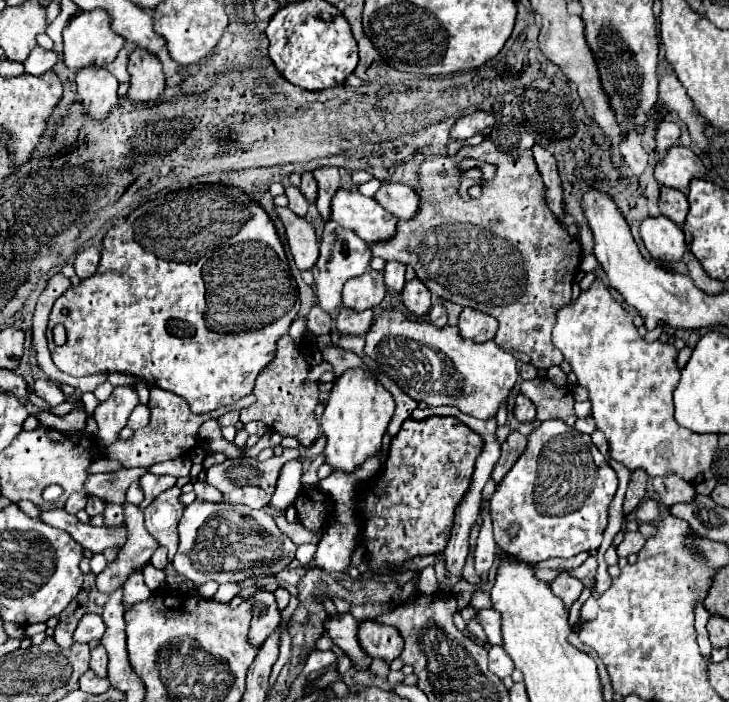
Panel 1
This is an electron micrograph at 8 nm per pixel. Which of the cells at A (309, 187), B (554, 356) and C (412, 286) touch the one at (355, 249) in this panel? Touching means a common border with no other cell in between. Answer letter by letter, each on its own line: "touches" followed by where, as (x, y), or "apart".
A: apart
B: touches (371, 250)
C: apart

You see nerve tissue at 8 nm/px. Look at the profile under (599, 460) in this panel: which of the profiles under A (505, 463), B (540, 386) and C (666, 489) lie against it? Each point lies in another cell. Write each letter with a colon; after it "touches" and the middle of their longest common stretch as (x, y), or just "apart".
A: touches (516, 460)
B: touches (556, 418)
C: apart

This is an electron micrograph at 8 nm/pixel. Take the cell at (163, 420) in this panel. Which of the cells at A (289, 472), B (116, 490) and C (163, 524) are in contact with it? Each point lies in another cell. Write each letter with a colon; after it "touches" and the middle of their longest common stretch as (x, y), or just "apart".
A: apart
B: touches (134, 467)
C: apart

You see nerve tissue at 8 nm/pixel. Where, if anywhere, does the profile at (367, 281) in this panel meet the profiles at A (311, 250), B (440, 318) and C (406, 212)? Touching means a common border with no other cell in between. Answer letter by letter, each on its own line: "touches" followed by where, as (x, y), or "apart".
A: apart
B: apart
C: apart

